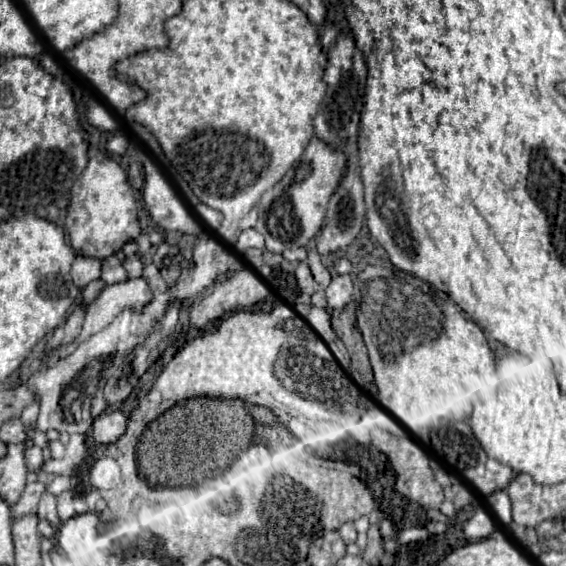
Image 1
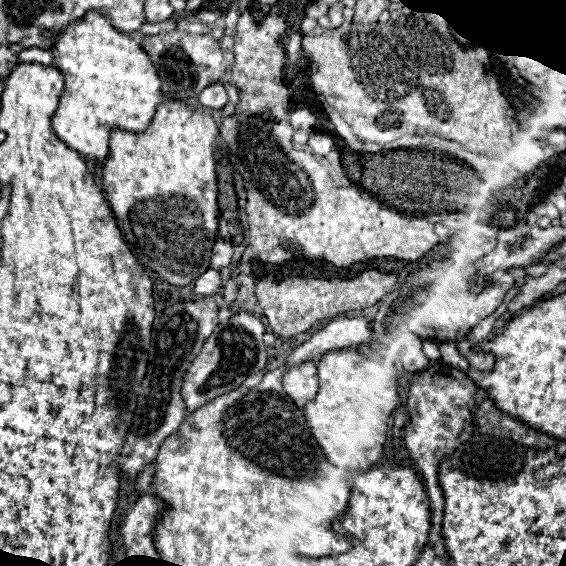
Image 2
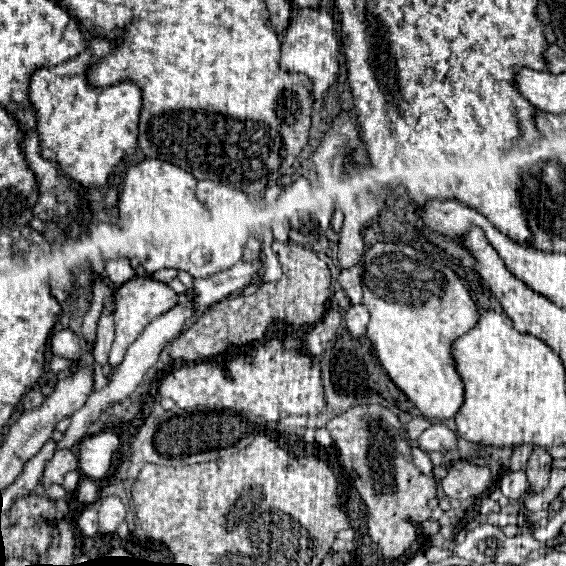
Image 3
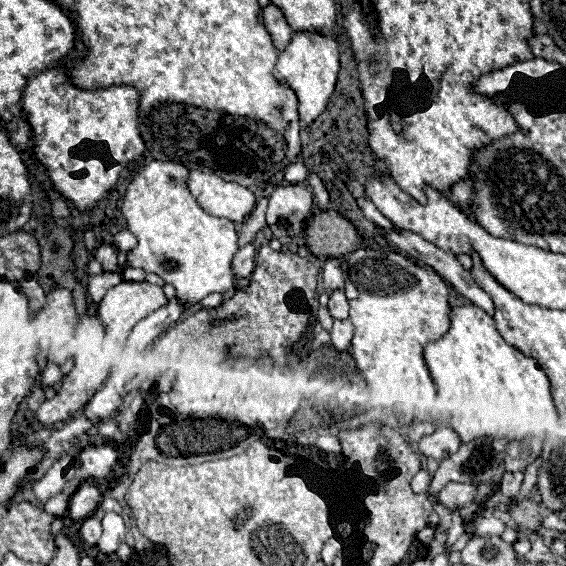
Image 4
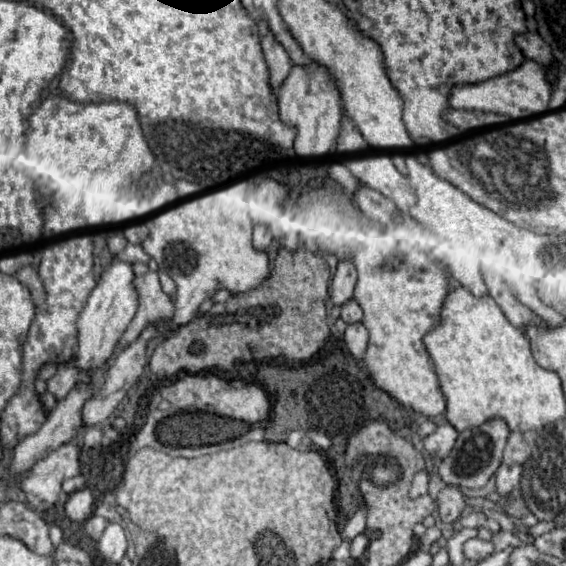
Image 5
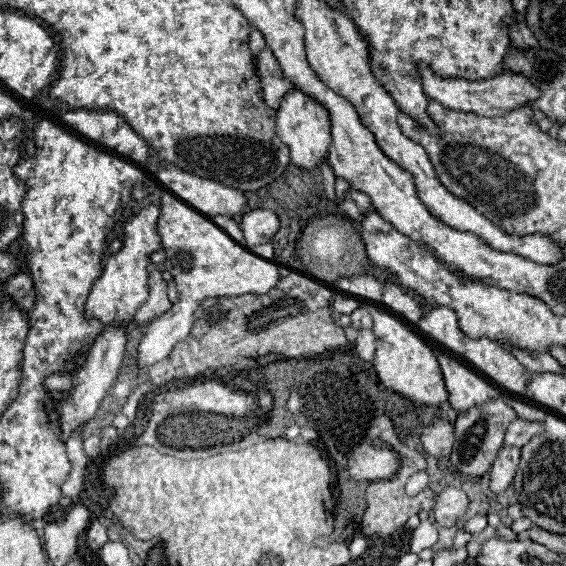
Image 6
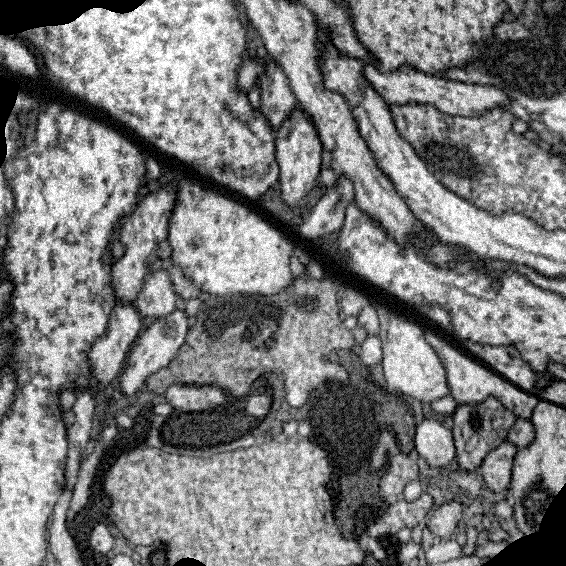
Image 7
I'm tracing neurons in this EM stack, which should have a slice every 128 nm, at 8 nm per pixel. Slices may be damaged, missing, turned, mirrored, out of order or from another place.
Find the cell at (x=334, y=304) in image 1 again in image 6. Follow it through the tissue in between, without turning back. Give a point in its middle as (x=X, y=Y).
(x=366, y=346)

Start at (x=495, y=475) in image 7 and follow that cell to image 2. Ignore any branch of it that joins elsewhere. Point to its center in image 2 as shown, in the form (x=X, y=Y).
(x=156, y=7)

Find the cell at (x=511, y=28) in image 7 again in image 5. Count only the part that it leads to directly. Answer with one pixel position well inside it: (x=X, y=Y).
(x=534, y=48)

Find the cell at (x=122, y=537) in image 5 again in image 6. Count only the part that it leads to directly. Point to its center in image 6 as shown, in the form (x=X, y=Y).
(x=116, y=558)

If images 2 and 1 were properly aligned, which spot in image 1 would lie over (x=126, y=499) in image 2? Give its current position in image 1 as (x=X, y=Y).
(x=335, y=38)

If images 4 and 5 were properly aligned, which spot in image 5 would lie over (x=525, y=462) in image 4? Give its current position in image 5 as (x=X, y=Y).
(x=523, y=457)

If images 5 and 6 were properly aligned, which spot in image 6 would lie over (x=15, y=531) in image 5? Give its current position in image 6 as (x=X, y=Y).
(x=12, y=532)

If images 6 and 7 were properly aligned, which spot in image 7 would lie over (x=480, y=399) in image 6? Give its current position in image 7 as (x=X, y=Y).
(x=477, y=402)

